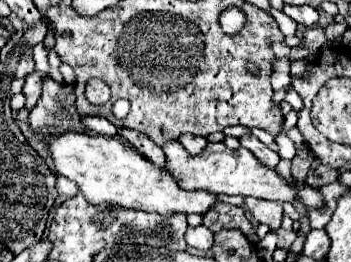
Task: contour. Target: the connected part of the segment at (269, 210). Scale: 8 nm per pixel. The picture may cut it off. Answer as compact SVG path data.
M246 198L248 212L258 224L266 224L270 230L278 230L282 224L282 204L278 202L258 202L256 198Z

